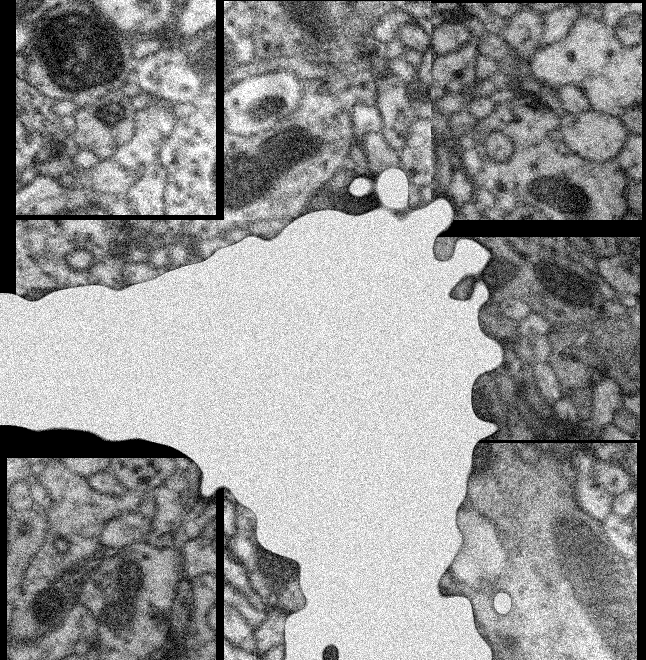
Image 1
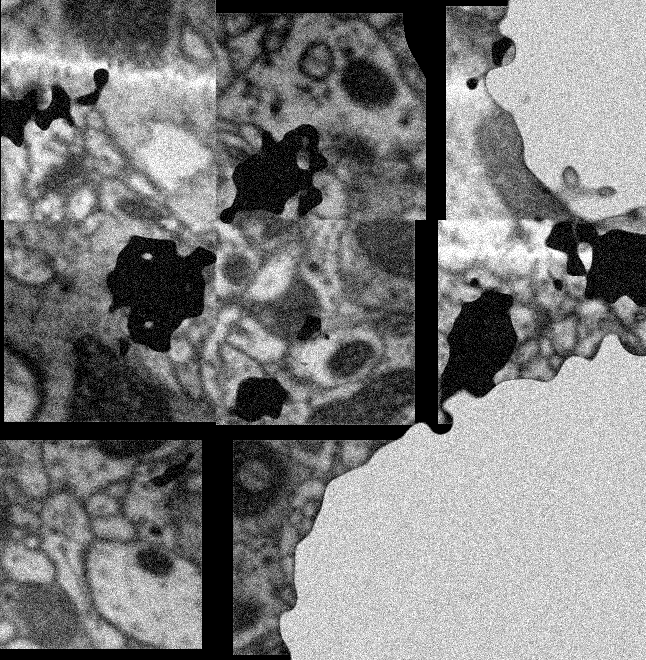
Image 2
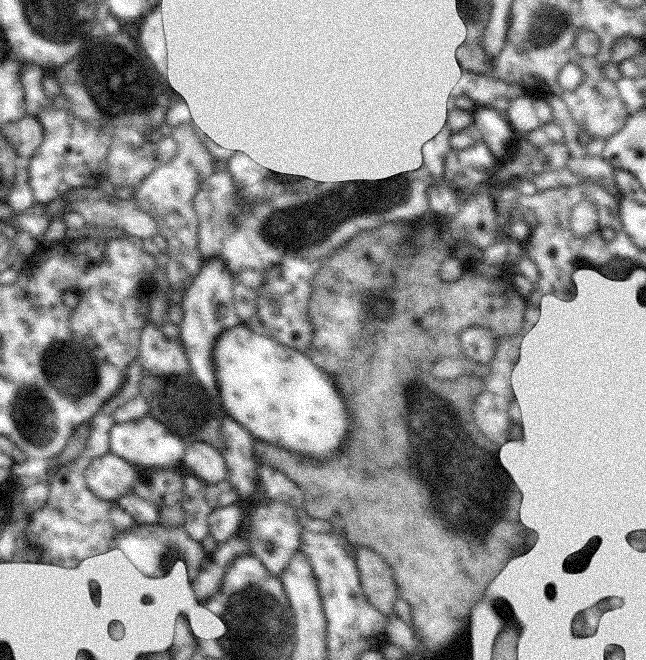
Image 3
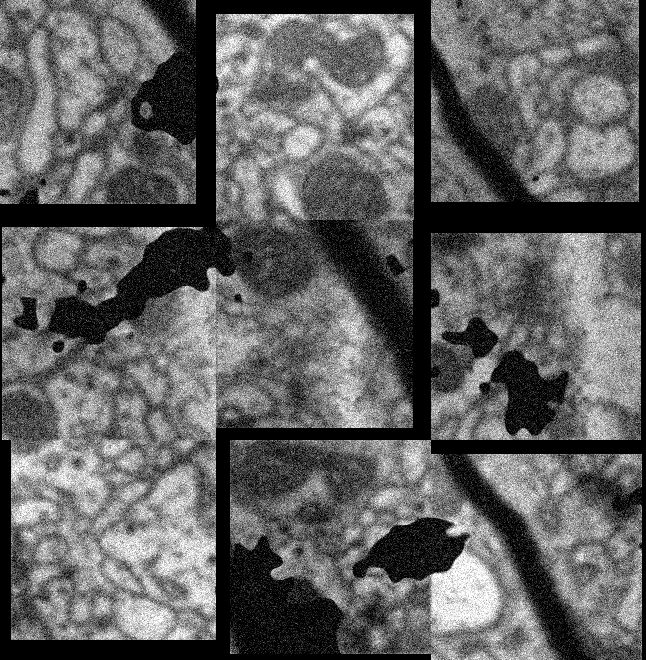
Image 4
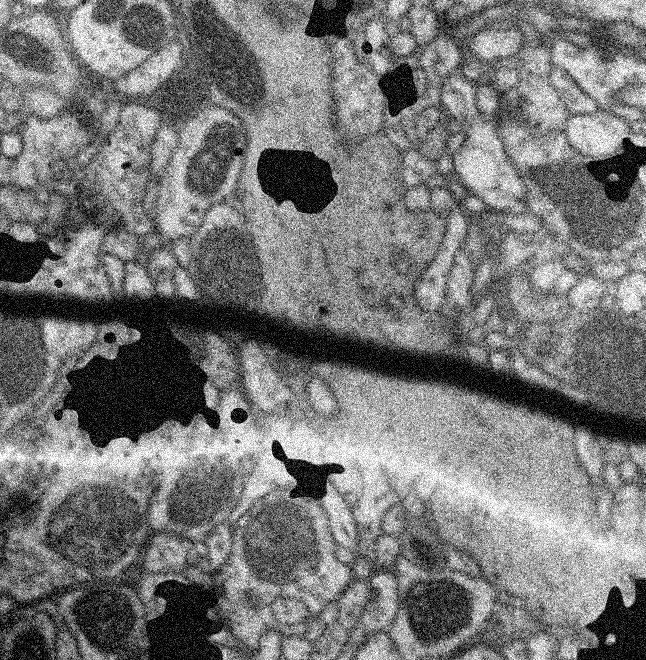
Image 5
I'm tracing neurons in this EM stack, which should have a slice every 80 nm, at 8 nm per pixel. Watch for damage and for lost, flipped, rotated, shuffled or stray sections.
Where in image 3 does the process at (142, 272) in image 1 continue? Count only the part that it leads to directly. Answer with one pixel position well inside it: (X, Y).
(162, 357)

